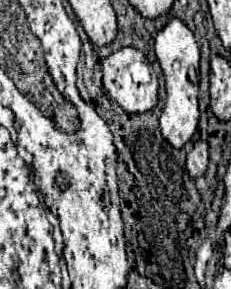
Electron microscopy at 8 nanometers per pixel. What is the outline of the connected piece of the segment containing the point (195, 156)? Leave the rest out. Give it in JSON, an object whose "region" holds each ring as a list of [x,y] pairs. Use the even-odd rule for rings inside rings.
{"region":[[[195,141],[193,149],[187,153],[187,171],[193,179],[203,175],[207,171],[209,161],[209,145],[207,141]]]}

